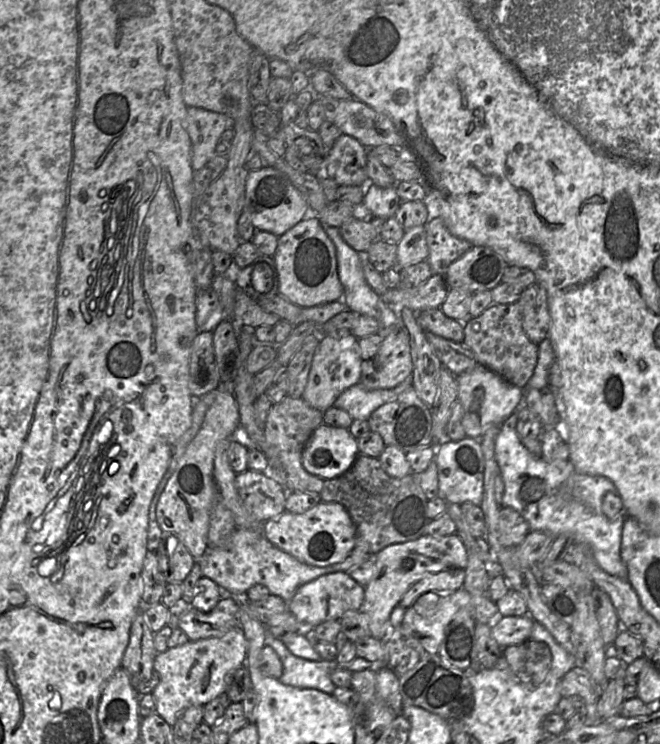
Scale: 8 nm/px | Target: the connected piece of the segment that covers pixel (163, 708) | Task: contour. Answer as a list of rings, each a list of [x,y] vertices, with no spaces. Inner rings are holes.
[[[241,627],[231,629],[222,637],[189,640],[182,646],[158,653],[153,664],[158,683],[152,691],[156,714],[173,727],[185,709],[204,706],[225,693],[234,672],[246,666],[246,658],[247,640]]]

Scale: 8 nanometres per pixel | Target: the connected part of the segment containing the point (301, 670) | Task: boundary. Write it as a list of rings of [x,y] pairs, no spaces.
[[[266,627],[265,645],[272,647],[281,660],[283,673],[279,678],[285,685],[297,688],[316,689],[332,694],[336,686],[330,676],[334,670],[340,668],[335,660],[310,661],[292,654],[282,640],[274,637]]]

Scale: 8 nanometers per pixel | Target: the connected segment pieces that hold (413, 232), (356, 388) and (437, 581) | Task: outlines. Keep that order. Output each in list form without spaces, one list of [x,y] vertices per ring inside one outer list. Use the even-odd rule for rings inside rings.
[[[425,225],[406,230],[397,246],[396,266],[399,269],[425,261],[429,255]]]
[[[412,375],[390,389],[369,390],[357,383],[341,393],[335,400],[334,406],[346,410],[353,419],[368,419],[373,411],[395,400],[410,387],[413,387]]]
[[[449,568],[436,573],[430,573],[410,586],[402,596],[398,606],[407,608],[421,595],[433,591],[436,593],[451,593],[462,588],[465,580],[465,570]]]

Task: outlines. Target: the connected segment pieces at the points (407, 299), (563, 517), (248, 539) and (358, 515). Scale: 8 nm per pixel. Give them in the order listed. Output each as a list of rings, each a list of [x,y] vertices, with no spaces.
[[[433,274],[424,284],[414,289],[396,287],[388,289],[382,296],[385,303],[398,315],[398,310],[409,307],[413,311],[440,308],[449,287],[444,275]]]
[[[549,338],[538,344],[538,359],[532,377],[523,389],[523,396],[516,410],[500,426],[495,438],[494,454],[501,472],[504,491],[502,496],[503,507],[510,507],[516,510],[528,523],[530,531],[544,531],[555,537],[562,534],[569,534],[572,539],[579,543],[588,544],[594,553],[598,565],[608,574],[628,579],[628,569],[621,558],[621,537],[624,519],[627,516],[625,510],[619,511],[615,516],[608,517],[603,511],[603,498],[607,494],[616,494],[613,483],[605,477],[593,476],[579,473],[575,470],[570,460],[547,462],[542,457],[531,454],[521,443],[520,436],[516,431],[518,412],[526,407],[524,391],[527,388],[542,389],[548,387],[549,371],[554,362],[554,351]]]
[[[261,526],[258,529],[236,528],[225,544],[209,547],[197,562],[203,577],[213,580],[226,595],[242,597],[252,586],[263,585],[271,595],[285,601],[289,601],[303,584],[337,571],[336,563],[319,567],[295,559],[269,542],[262,534]]]
[[[359,454],[352,466],[340,476],[325,479],[321,500],[338,502],[350,514],[356,527],[356,546],[374,556],[388,545],[417,539],[430,521],[428,499],[417,486],[412,474],[395,478],[387,474],[378,458]]]

